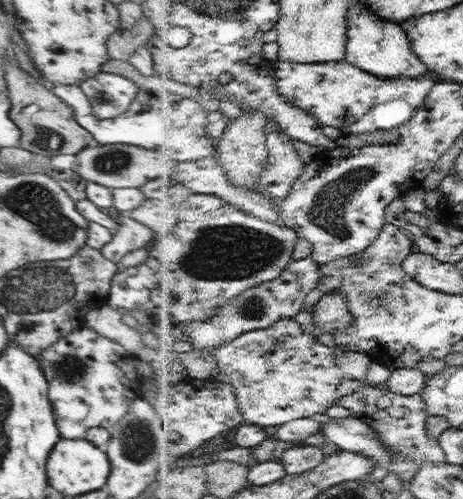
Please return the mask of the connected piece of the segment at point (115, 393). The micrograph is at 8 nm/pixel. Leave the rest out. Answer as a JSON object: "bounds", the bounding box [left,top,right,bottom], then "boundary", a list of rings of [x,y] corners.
{"bounds":[37,326,151,440],"boundary":[[[87,326],[73,329],[37,358],[48,382],[57,428],[67,440],[84,437],[88,428],[108,429],[117,424],[129,413],[130,403],[151,386],[139,376],[132,354]]]}

